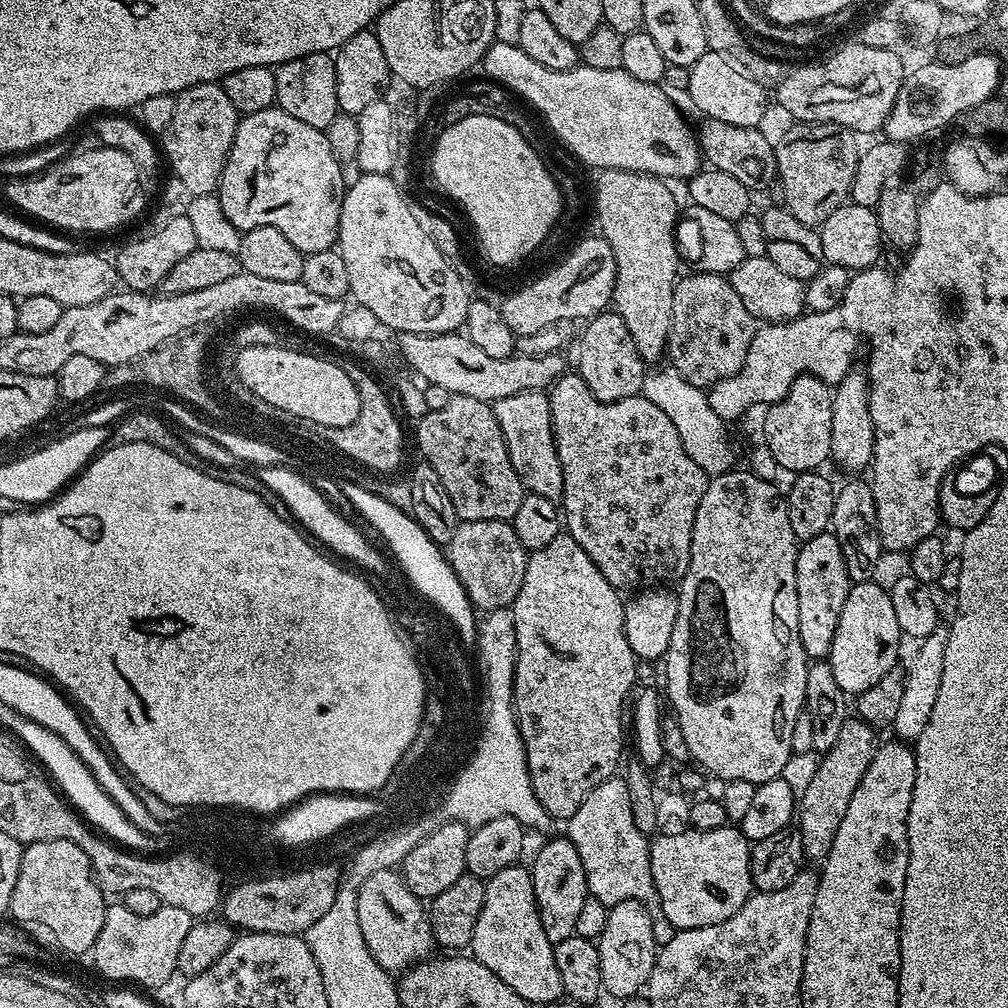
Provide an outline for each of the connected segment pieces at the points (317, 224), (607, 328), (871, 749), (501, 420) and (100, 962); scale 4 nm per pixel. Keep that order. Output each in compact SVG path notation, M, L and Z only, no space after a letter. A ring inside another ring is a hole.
M273 106L266 110L258 110L249 116L241 115L239 117L232 149L220 179L220 187L218 189L220 205L223 212L226 213L226 218L230 218L230 222L234 222L234 226L241 234L254 230L258 226L274 226L274 230L282 230L282 234L286 234L288 241L294 242L294 246L298 246L298 250L302 253L307 254L309 252L317 252L318 250L326 250L337 243L340 234L340 211L342 210L342 202L344 201L346 191L344 172L345 169L338 162L338 158L334 158L334 154L330 150L327 131L314 126L306 126L306 122L298 122L298 118L286 114L278 106Z
M605 310L591 317L583 325L578 336L579 340L578 375L582 378L582 382L586 382L586 386L590 386L590 394L594 394L594 398L602 402L618 402L622 398L643 393L646 375L644 359L642 354L638 354L638 346L634 346L634 338L630 335L626 322L622 322L622 318L615 310Z
M848 719L842 726L842 734L838 734L838 742L834 742L834 746L823 753L810 786L798 798L798 830L802 834L804 854L809 861L820 862L827 856L834 842L834 834L838 834L838 826L850 806L850 798L854 798L854 790L858 790L862 774L866 774L866 766L870 766L874 758L878 747L876 736L877 729L865 720Z
M548 392L510 394L510 398L495 401L492 409L494 418L498 418L498 426L502 426L510 462L524 484L525 493L542 494L542 498L559 501L564 495L564 475L562 462L558 462L556 439L552 433Z
M121 902L104 913L102 930L92 947L90 959L108 980L129 980L129 985L141 984L144 988L156 988L177 975L178 949L182 938L191 930L194 918L178 906L165 904L152 914L134 914Z

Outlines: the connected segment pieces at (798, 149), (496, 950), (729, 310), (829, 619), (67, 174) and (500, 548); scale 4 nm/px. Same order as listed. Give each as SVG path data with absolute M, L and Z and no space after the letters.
M800 122L776 144L776 174L786 189L784 207L798 222L819 229L851 197L854 170L858 170L862 151L862 144L856 140L857 133L837 124Z
M512 864L484 881L482 914L478 914L478 923L474 926L470 955L482 966L486 966L490 974L502 978L502 982L506 982L506 986L510 986L510 990L514 990L514 994L521 996L529 1005L552 1004L564 996L562 978L558 978L558 966L554 966L554 945L550 938L546 938L546 930L542 930L540 908L534 898L534 882L527 867Z
M693 272L693 276L681 275L676 281L670 322L672 333L668 336L666 356L686 382L708 390L742 370L758 321L746 310L746 302L736 293L727 275Z
M831 531L803 541L796 553L796 589L798 590L798 638L812 660L822 660L834 642L834 630L838 630L838 617L846 606L846 594L850 587L846 562L842 558L842 546Z
M106 147L87 151L83 155L65 155L61 164L46 169L41 176L10 181L4 192L8 195L7 203L25 217L72 234L108 232L111 228L120 228L143 210L146 199L145 190L140 185L138 166L134 166L122 150Z
M460 520L454 538L446 546L446 555L473 607L485 613L509 607L514 602L518 590L522 590L522 578L526 578L530 553L518 542L518 534L514 534L509 521Z

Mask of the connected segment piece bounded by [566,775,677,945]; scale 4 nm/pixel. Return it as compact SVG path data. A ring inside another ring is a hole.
M619 775L610 777L602 786L594 786L586 798L582 798L582 806L574 810L574 814L566 822L566 839L578 850L578 858L582 858L582 870L586 870L588 895L598 898L607 908L613 908L618 902L637 900L647 907L657 945L670 942L677 929L662 914L662 906L658 902L658 894L654 890L654 878L650 874L650 840L634 826L630 810L629 791L626 782Z

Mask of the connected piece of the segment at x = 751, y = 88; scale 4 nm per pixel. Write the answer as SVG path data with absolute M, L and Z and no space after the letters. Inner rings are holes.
M704 52L702 58L690 67L687 97L702 112L701 115L734 126L755 128L768 105L767 91L748 74L737 68L727 56L717 52Z

